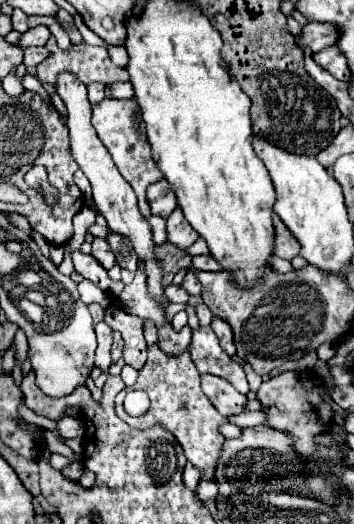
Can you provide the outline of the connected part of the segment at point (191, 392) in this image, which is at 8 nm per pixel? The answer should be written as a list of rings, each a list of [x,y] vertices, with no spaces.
[[[157,340],[157,344],[151,344],[147,350],[149,350],[149,358],[147,358],[145,366],[139,370],[139,378],[137,378],[133,390],[145,390],[149,394],[151,408],[149,408],[149,412],[145,416],[139,416],[139,418],[129,416],[123,410],[123,398],[131,388],[125,388],[115,398],[117,416],[123,422],[127,422],[129,426],[139,428],[139,430],[151,428],[157,422],[167,426],[175,434],[177,442],[183,446],[187,460],[191,464],[195,464],[195,468],[199,468],[199,472],[205,478],[215,482],[217,460],[219,460],[219,456],[223,452],[221,448],[223,448],[223,442],[225,442],[225,436],[219,432],[219,426],[227,424],[229,420],[225,416],[221,416],[219,412],[215,412],[215,406],[203,394],[203,390],[201,390],[201,374],[197,372],[195,362],[191,360],[189,348],[179,356],[171,356],[171,354],[167,354],[167,352],[163,352],[159,348],[159,340]]]

